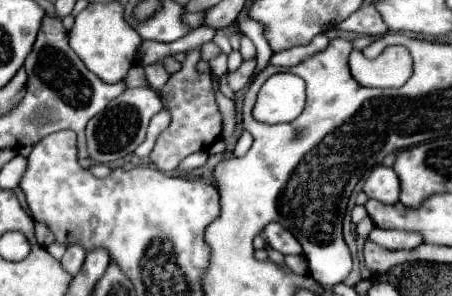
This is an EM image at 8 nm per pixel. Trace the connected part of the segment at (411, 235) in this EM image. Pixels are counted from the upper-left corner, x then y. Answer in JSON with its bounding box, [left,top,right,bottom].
[369,232,423,250]

